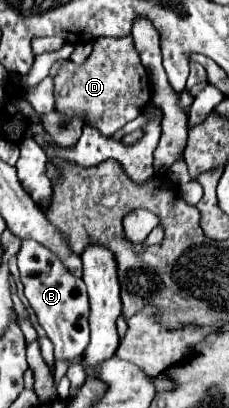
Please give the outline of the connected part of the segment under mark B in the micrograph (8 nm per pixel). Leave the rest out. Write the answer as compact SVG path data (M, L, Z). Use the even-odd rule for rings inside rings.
M25 240L17 254L17 264L21 272L21 282L25 286L25 296L35 310L39 324L45 328L47 338L55 346L57 360L75 360L83 354L89 344L89 302L87 290L81 278L75 278L67 268L55 258L55 254L33 240Z

